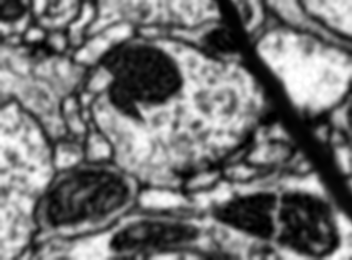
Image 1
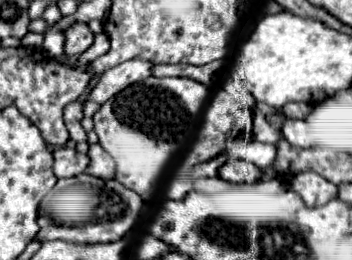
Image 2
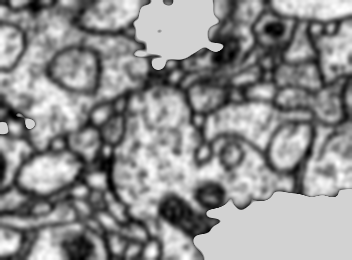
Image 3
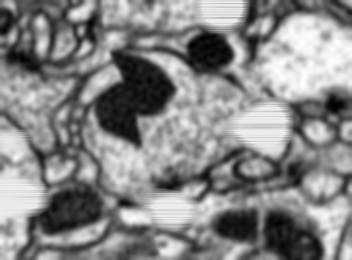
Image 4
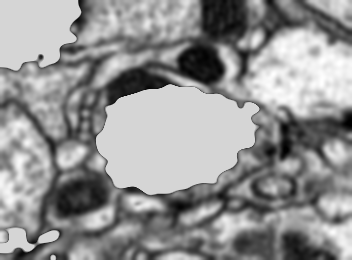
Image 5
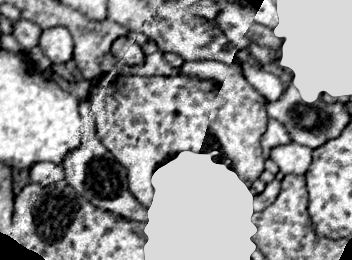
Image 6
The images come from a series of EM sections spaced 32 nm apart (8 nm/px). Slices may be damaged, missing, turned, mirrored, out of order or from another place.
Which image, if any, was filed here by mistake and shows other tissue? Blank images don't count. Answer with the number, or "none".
3

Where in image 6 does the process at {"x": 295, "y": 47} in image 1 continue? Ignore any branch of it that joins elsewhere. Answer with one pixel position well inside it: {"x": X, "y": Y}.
{"x": 21, "y": 116}

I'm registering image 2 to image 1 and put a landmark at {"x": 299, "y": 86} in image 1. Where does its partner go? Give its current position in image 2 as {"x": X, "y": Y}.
{"x": 304, "y": 68}

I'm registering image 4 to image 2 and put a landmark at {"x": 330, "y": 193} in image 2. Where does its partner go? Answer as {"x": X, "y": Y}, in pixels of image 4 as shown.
{"x": 338, "y": 184}

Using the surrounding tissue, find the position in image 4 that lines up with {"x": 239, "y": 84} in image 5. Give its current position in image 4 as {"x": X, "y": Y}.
{"x": 249, "y": 69}

